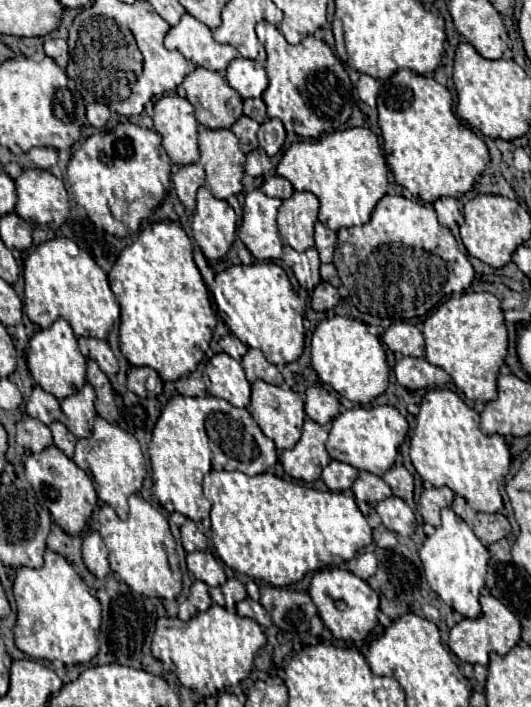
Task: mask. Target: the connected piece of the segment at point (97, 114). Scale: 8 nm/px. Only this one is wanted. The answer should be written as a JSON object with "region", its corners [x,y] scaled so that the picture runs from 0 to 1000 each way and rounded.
{"region":[[[168,147],[164,150],[164,170],[171,178],[194,184],[205,170],[205,153],[198,147]]]}

